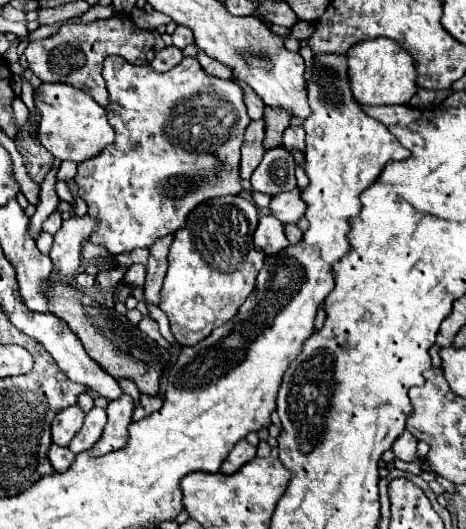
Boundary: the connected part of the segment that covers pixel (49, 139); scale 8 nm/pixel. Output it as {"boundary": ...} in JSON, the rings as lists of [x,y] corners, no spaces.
{"boundary":[[[41,83],[41,87],[33,93],[33,101],[41,113],[39,141],[57,159],[81,163],[91,155],[101,153],[109,143],[115,141],[115,131],[109,127],[105,109],[101,109],[89,93],[77,87],[67,83]]]}

